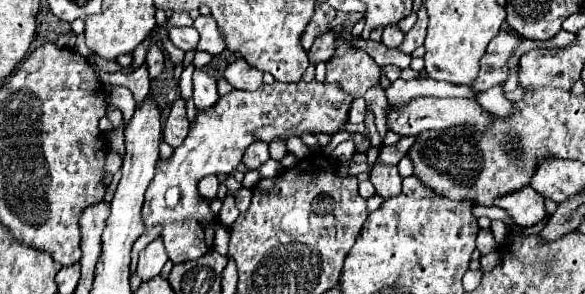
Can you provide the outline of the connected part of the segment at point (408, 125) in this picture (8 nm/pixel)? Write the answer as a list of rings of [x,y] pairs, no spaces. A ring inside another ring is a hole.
[[[418,96],[402,106],[390,106],[386,110],[386,128],[400,136],[418,136],[424,130],[444,130],[458,124],[472,124],[480,130],[486,130],[494,122],[494,116],[488,114],[480,104],[472,98],[432,98],[432,96]]]

